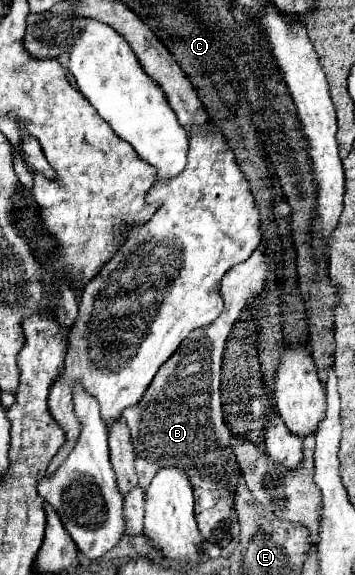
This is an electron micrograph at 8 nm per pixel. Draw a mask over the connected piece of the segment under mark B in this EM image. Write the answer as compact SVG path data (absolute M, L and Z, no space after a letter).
M259 245L259 249L255 249L247 261L243 261L243 263L235 265L231 271L227 271L221 281L221 289L219 289L219 293L225 301L221 315L213 323L191 331L187 335L187 339L183 339L183 343L179 345L177 353L173 353L161 365L155 379L151 381L149 389L143 393L141 401L123 411L123 417L127 419L127 425L131 429L135 453L139 457L157 461L159 465L181 465L183 469L187 469L187 475L191 477L191 483L195 489L195 519L197 519L199 531L209 543L215 543L219 547L229 545L239 529L235 515L231 513L231 489L235 489L235 473L239 473L239 465L237 465L235 455L229 447L232 433L223 421L223 403L221 403L221 391L219 391L221 357L223 357L227 335L229 335L233 323L239 319L241 309L249 301L253 301L253 297L263 289L267 269L269 269L269 263L263 253L263 245Z

